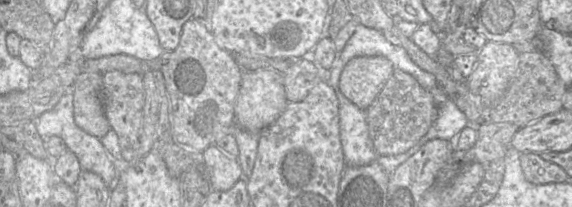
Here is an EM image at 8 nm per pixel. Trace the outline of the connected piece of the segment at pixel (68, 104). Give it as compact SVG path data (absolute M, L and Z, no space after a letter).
M74 85L64 93L59 102L51 110L44 112L35 119L33 123L44 142L53 135L61 137L68 149L77 156L83 171L90 171L99 175L109 188L118 181L118 171L114 163L107 156L107 150L105 149L101 139L83 131L75 123Z

